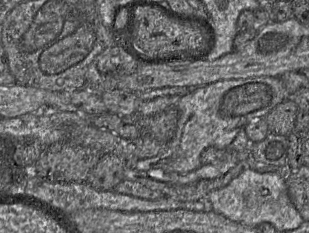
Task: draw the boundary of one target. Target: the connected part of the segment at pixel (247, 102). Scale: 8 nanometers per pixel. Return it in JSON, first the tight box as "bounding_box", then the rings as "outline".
{"bounding_box":[134,77,288,174],"outline":[[[253,77],[247,79],[232,79],[218,81],[206,86],[196,87],[176,103],[179,117],[176,131],[166,148],[155,157],[138,159],[134,168],[138,171],[163,170],[179,174],[190,173],[200,166],[201,153],[208,147],[218,149],[228,148],[238,132],[254,120],[265,116],[278,104],[288,99],[281,77]]]}

